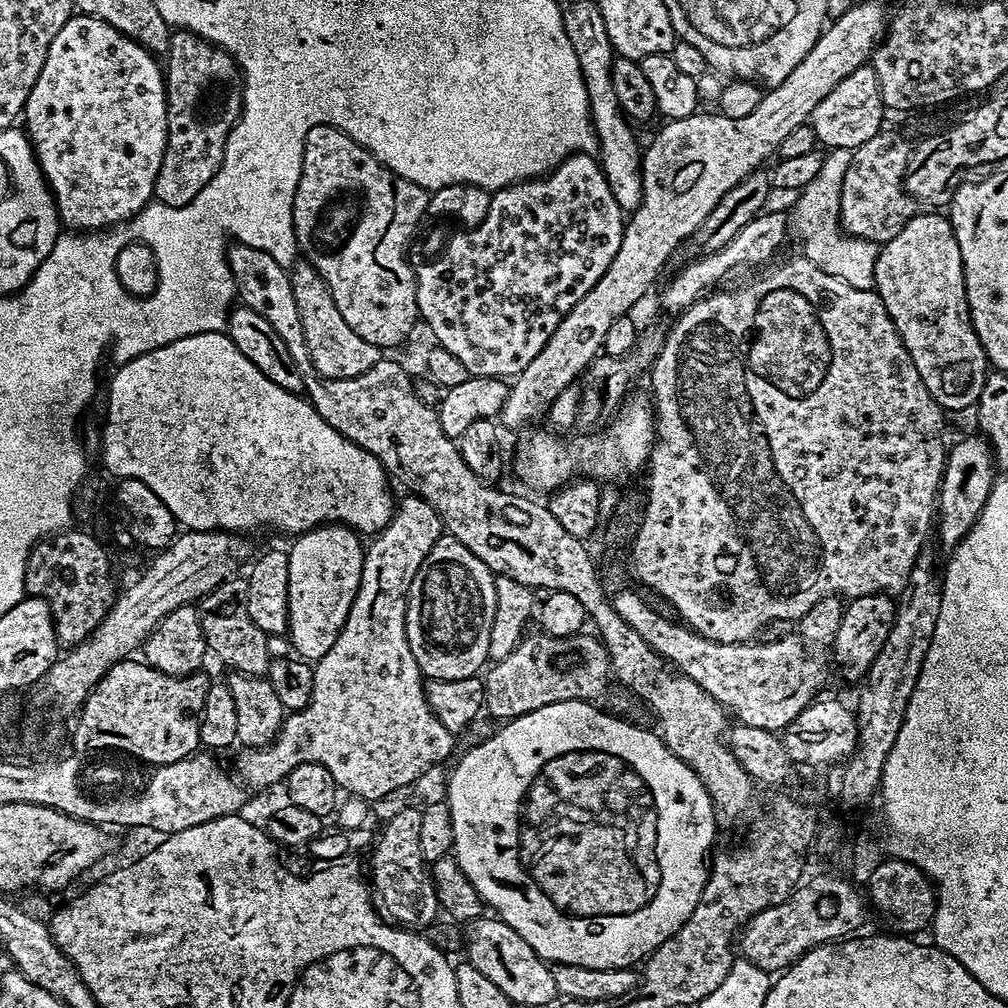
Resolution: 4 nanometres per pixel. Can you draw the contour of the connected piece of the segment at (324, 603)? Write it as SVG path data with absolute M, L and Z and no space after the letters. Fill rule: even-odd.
M326 524L301 532L295 537L292 548L287 549L289 560L289 620L287 639L292 639L291 651L301 660L315 662L321 660L334 646L346 618L350 614L350 606L354 602L354 594L358 590L358 582L362 572L365 545L360 544L361 537L351 528L342 524Z

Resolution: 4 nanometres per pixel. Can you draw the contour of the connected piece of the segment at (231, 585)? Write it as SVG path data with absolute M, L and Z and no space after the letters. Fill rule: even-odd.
M233 578L219 584L215 590L201 596L198 601L200 625L204 647L225 664L233 673L242 676L263 677L268 671L269 637L254 624L246 612L246 586L244 578Z

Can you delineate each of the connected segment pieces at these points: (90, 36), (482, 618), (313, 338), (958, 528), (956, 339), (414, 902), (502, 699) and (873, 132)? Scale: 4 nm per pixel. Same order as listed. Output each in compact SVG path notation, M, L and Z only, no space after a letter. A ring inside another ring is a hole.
M74 14L54 34L54 42L50 42L50 50L46 54L46 62L38 74L38 82L30 90L30 98L24 104L22 124L26 135L36 153L36 160L44 172L48 187L52 190L52 198L56 202L56 212L61 221L72 230L108 230L113 226L123 225L136 216L153 199L152 191L156 175L164 165L164 150L168 141L168 95L164 93L164 74L161 65L156 65L157 57L136 40L123 36L114 26L102 22L93 16Z
M444 534L441 535L440 541L426 554L426 558L422 562L422 566L418 566L418 570L414 574L414 578L408 587L408 605L406 606L406 638L410 642L410 650L414 654L414 658L418 662L421 673L428 680L457 680L458 678L470 678L477 675L489 663L488 646L489 646L489 626L488 623L492 620L493 614L493 600L494 600L494 575L493 572L487 568L478 558L474 556L462 545L456 541L452 536Z
M296 262L291 265L290 277L294 303L300 315L300 325L306 336L308 356L312 359L312 367L327 380L349 380L358 374L366 374L370 366L382 359L382 349L366 342L366 338L358 338L350 326L346 326L346 318L338 314L338 306L334 306L334 298L326 286L326 282L316 273L316 268L307 262Z
M979 434L968 436L949 447L944 462L944 477L940 480L938 497L938 532L940 540L948 550L960 543L960 539L974 526L976 519L986 506L986 498L997 479L998 472L992 459L992 447Z
M917 211L890 242L879 245L874 291L882 298L914 366L918 366L926 390L941 408L952 413L975 406L990 365L970 318L962 250L958 250L952 221L936 212L939 211Z
M404 806L394 818L383 821L384 828L375 837L371 845L372 880L370 876L370 895L372 907L378 915L393 925L407 926L420 930L438 916L436 891L432 877L426 871L426 861L420 853L420 835L422 834L422 811L419 807Z
M585 634L539 635L525 635L513 652L506 654L506 658L495 661L487 669L488 676L483 677L484 708L493 721L515 720L522 714L542 710L542 706L567 700L596 702L607 690L612 663L608 660L608 652L600 639L595 635L584 636Z
M865 66L854 70L854 74L846 74L818 106L814 106L810 117L810 123L817 141L825 149L851 148L855 150L870 138L874 138L885 127L884 115L886 109L882 102L882 94L878 88L878 78L876 71L871 66Z

